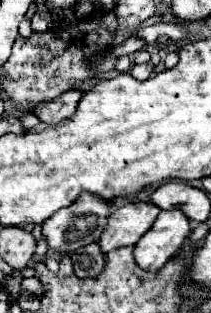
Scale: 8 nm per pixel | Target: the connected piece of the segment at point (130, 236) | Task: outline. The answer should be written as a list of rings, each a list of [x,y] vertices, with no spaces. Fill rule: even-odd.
[[[127,203],[115,209],[97,241],[101,253],[135,245],[135,241],[139,241],[149,231],[159,211],[161,209],[153,203]]]

